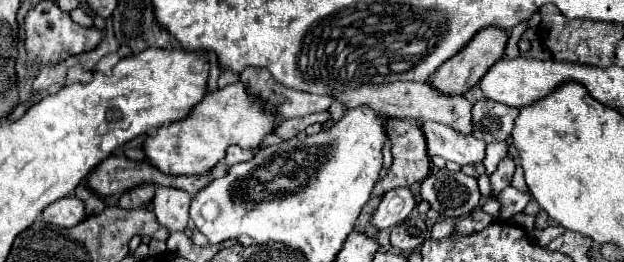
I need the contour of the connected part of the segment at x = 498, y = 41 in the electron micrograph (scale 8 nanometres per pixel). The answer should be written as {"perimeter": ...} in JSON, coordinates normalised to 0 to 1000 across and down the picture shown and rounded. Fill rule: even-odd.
{"perimeter":[[[772,111],[756,156],[753,172],[747,172],[747,187],[740,187],[734,210],[728,210],[724,225],[715,233],[715,248],[708,248],[708,263],[702,263],[702,279],[696,279],[696,294],[689,294],[689,324],[712,355],[712,363],[744,363],[747,347],[753,347],[760,324],[769,317],[769,302],[776,294],[776,279],[808,210],[808,179],[811,179],[811,149],[814,126],[804,111]]]}

